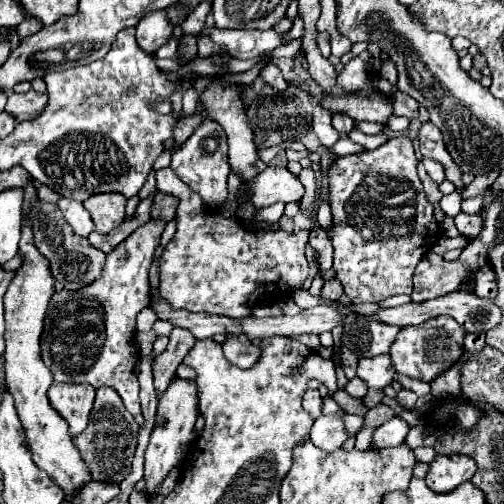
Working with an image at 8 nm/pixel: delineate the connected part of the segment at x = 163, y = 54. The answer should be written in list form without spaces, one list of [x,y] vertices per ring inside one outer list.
[[[171,36],[171,38],[167,40],[167,44],[164,44],[157,50],[155,56],[161,59],[175,59],[177,48],[177,40],[175,40],[175,36]]]

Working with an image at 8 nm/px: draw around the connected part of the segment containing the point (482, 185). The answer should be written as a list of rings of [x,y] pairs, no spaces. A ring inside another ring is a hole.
[[[489,172],[489,174],[483,174],[483,176],[477,176],[463,192],[463,198],[471,198],[471,196],[477,196],[481,194],[485,188],[489,188],[493,184],[493,180],[499,176],[499,172]]]

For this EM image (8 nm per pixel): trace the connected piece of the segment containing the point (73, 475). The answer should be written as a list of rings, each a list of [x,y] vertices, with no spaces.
[[[23,222],[21,230],[21,242],[19,252],[25,256],[25,264],[15,272],[15,278],[11,280],[7,292],[5,292],[5,376],[7,376],[7,388],[9,394],[15,400],[15,408],[19,412],[21,424],[25,428],[27,444],[33,454],[33,462],[49,474],[49,478],[65,492],[69,500],[75,498],[75,494],[91,482],[91,470],[83,462],[79,450],[73,444],[73,438],[69,434],[67,422],[61,418],[55,408],[51,408],[47,400],[47,390],[53,384],[53,376],[49,368],[45,368],[41,360],[39,350],[39,336],[43,328],[43,318],[49,306],[49,296],[55,292],[53,288],[53,276],[49,272],[49,264],[45,264],[45,258],[33,248],[33,234],[29,232],[29,224]]]

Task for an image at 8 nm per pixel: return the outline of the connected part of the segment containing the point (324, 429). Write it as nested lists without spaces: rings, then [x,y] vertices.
[[[333,414],[333,416],[319,416],[311,428],[311,442],[325,450],[325,452],[333,452],[339,450],[343,446],[343,442],[349,438],[349,434],[345,432],[343,426],[343,418],[341,414]]]

